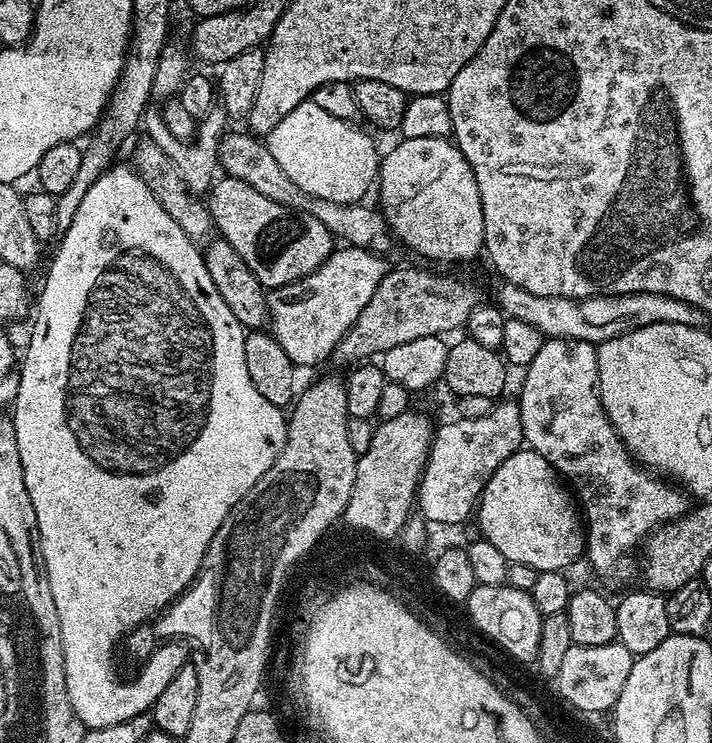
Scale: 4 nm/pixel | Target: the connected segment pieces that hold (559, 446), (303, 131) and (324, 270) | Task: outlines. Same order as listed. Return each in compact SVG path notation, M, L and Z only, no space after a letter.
M545 339L542 350L538 350L538 355L534 358L534 362L530 362L527 368L523 369L522 376L524 376L524 381L520 384L518 403L520 406L520 417L522 418L522 430L524 431L524 444L527 445L531 451L542 454L542 458L546 458L546 462L550 462L550 466L555 468L557 473L563 477L567 487L571 489L575 499L578 501L578 508L582 513L583 523L586 525L586 560L592 563L592 568L598 575L605 576L608 580L624 580L632 572L632 560L628 555L630 555L635 548L637 551L637 549L643 545L644 541L647 540L661 524L668 524L689 511L690 500L675 483L653 474L649 469L645 468L643 464L637 462L632 453L628 451L628 447L622 442L622 438L614 430L614 426L610 422L610 418L606 414L606 410L600 401L596 349L597 345L590 341Z
M311 98L302 101L266 137L267 146L275 161L289 175L293 184L306 194L327 201L355 204L365 199L368 187L378 180L382 159L376 144L355 123L336 118L316 106Z
M351 246L340 247L328 255L314 274L268 292L270 331L293 364L301 369L312 368L331 357L336 343L354 326L358 314L366 310L366 302L374 298L378 282L390 271L389 265L384 265L383 255Z

